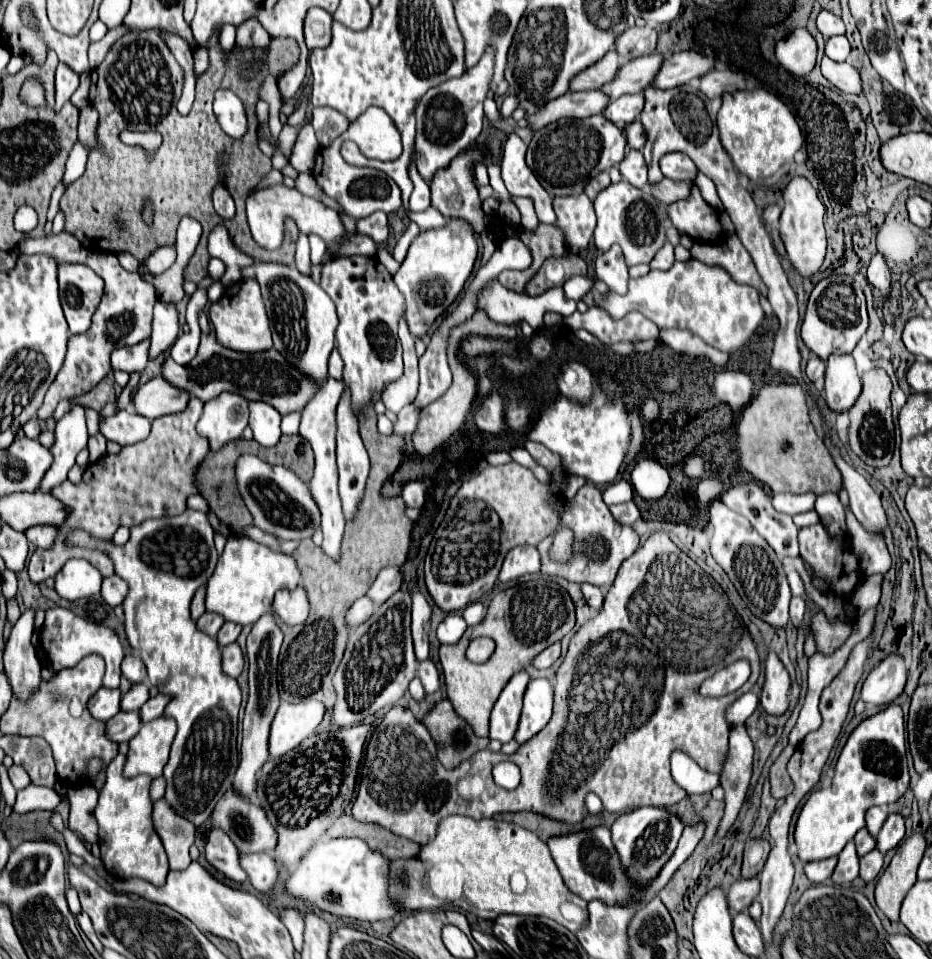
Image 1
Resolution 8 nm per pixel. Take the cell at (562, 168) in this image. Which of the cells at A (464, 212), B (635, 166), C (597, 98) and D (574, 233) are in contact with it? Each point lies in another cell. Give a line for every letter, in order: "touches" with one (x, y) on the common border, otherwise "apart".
A: apart
B: touches (623, 159)
C: touches (569, 117)
D: touches (567, 195)

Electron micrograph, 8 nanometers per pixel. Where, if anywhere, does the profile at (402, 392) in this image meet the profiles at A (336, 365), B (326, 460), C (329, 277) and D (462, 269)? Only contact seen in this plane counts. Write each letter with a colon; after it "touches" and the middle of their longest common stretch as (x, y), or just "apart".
A: apart
B: apart
C: touches (401, 358)
D: touches (408, 328)

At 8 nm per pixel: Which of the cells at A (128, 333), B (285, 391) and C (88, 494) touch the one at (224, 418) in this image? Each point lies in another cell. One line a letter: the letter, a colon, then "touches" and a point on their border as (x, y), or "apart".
A: apart
B: touches (231, 392)
C: touches (198, 432)

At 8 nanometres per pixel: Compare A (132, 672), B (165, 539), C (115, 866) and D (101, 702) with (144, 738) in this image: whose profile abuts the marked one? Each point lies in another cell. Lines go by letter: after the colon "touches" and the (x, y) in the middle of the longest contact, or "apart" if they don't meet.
A: apart
B: touches (172, 740)
C: touches (135, 775)
D: apart

